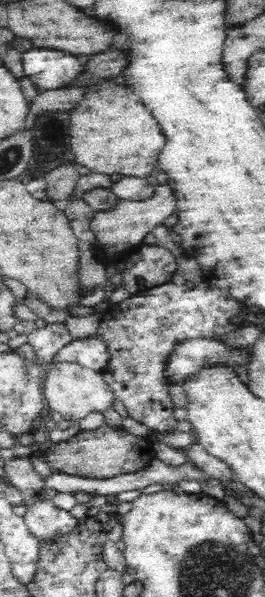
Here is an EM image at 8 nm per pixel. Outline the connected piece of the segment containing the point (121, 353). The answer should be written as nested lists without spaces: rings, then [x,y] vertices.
[[[205,281],[194,287],[178,286],[172,282],[153,288],[146,288],[133,298],[113,303],[106,310],[102,322],[98,325],[95,336],[108,349],[109,359],[102,370],[103,379],[125,406],[126,412],[136,421],[146,425],[150,432],[174,432],[177,422],[174,418],[174,406],[171,403],[168,389],[170,380],[164,376],[163,366],[172,347],[179,340],[187,338],[216,338],[228,332],[238,330],[243,325],[230,322],[238,314],[248,313],[248,304],[229,298],[220,288],[208,285]]]

